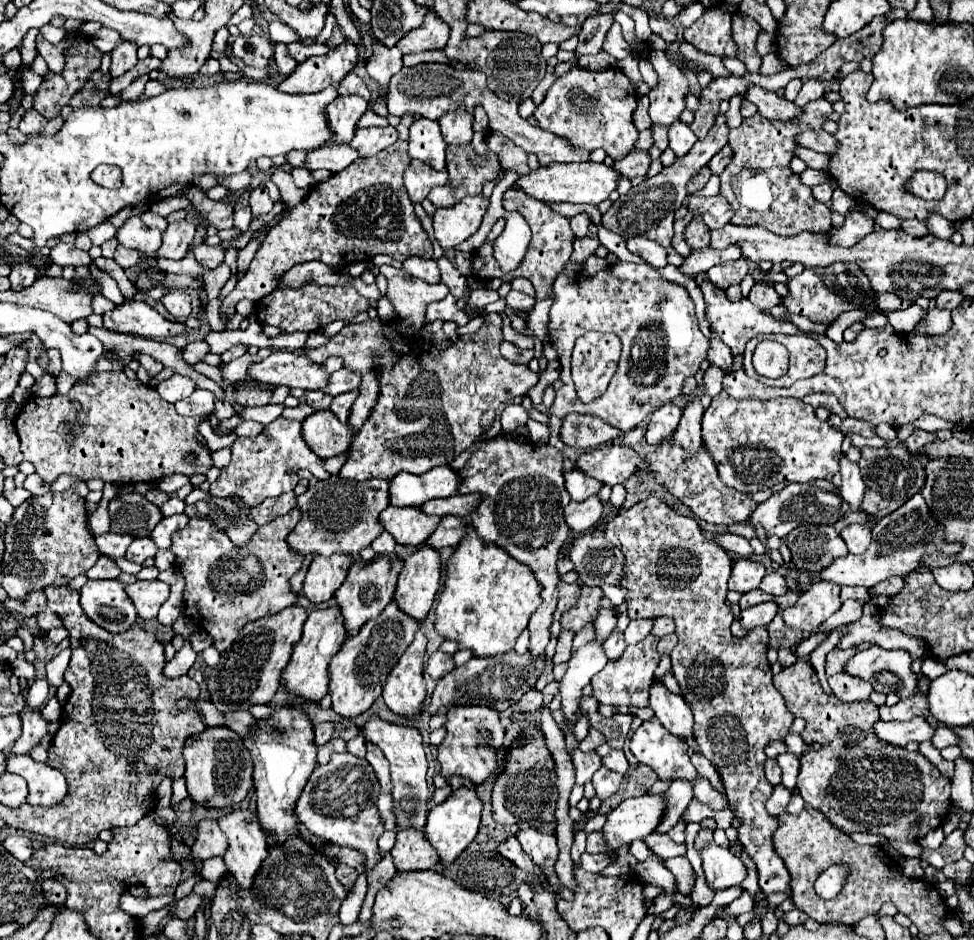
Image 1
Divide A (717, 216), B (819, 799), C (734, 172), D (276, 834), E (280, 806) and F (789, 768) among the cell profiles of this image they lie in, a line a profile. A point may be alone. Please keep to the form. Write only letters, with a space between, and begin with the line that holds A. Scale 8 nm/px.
A
B
C
D E
F

